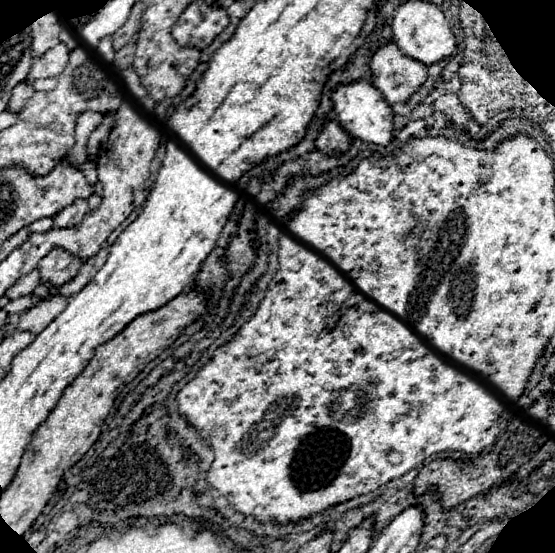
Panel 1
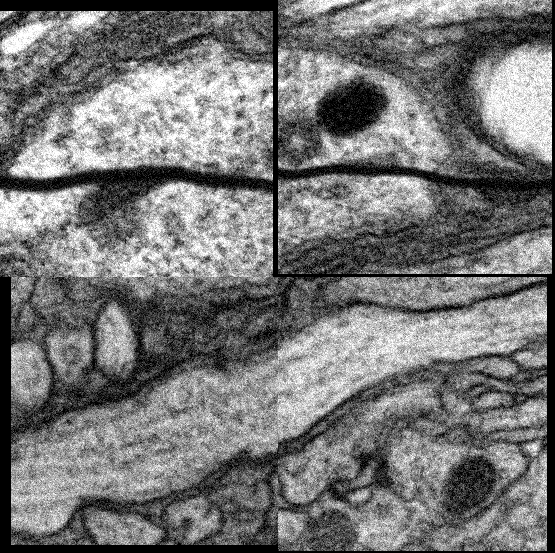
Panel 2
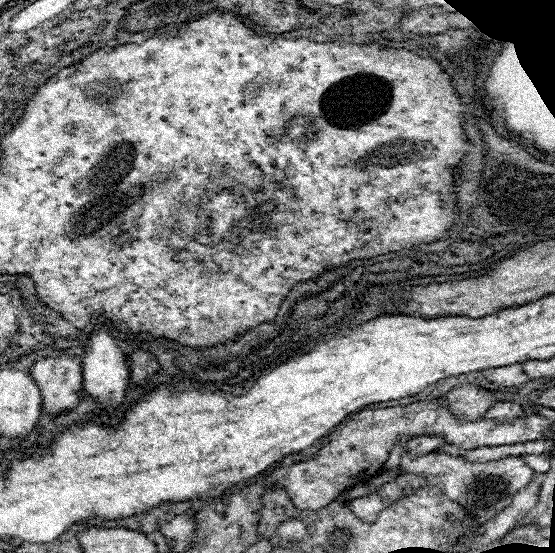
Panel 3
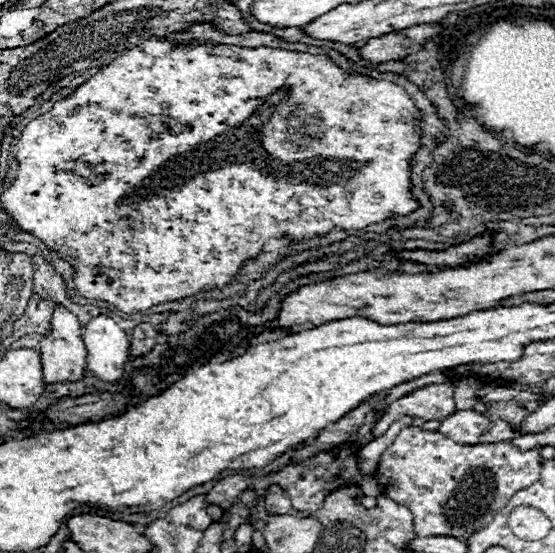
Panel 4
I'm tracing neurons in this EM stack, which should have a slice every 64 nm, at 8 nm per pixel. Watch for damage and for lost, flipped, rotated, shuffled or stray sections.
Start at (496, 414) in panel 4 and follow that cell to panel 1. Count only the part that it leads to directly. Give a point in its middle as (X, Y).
(22, 287)

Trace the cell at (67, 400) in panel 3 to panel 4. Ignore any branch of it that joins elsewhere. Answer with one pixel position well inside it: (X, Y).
(64, 357)

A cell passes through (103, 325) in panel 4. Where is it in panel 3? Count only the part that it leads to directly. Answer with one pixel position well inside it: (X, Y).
(106, 379)

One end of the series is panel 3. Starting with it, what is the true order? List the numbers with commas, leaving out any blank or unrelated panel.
3, 1, 2, 4

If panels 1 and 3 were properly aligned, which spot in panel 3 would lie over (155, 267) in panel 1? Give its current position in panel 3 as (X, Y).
(387, 350)

